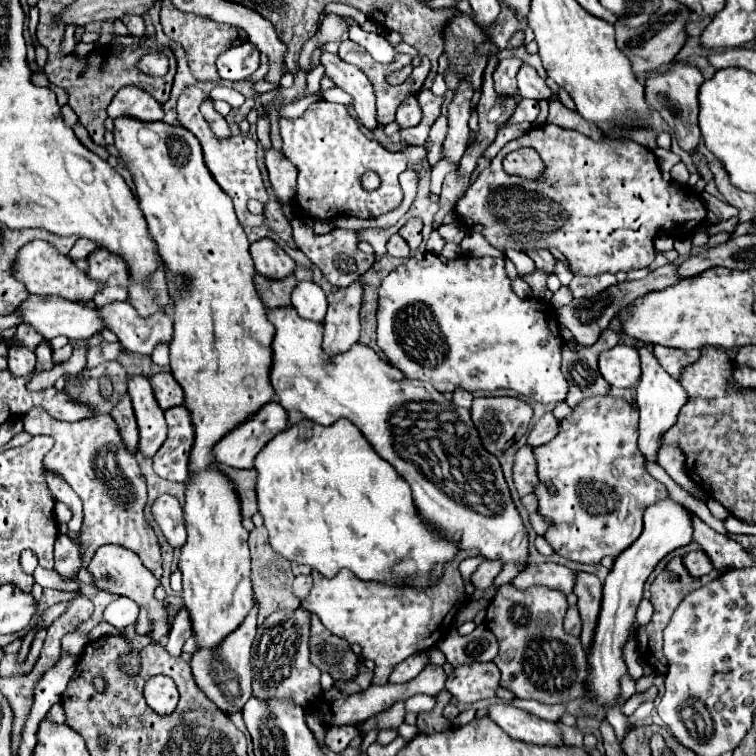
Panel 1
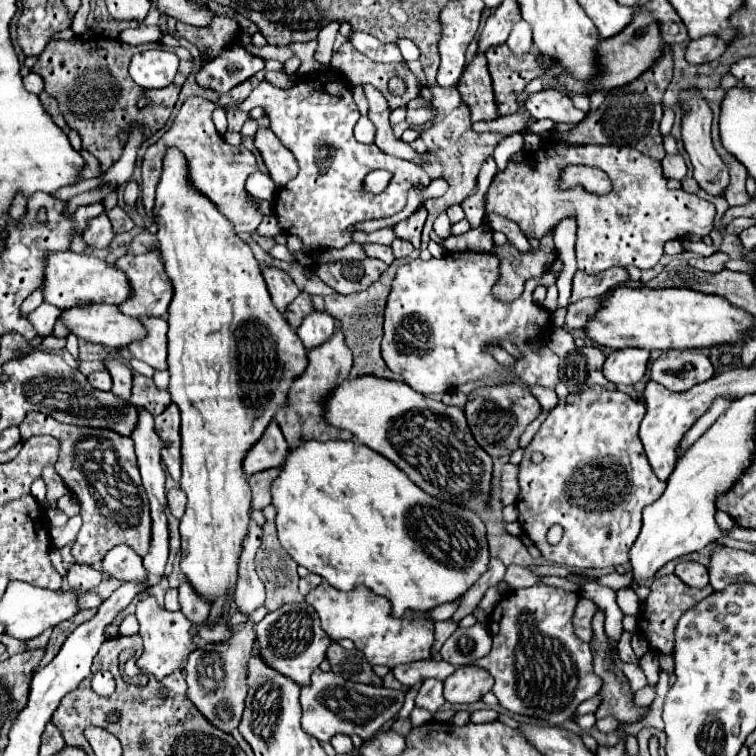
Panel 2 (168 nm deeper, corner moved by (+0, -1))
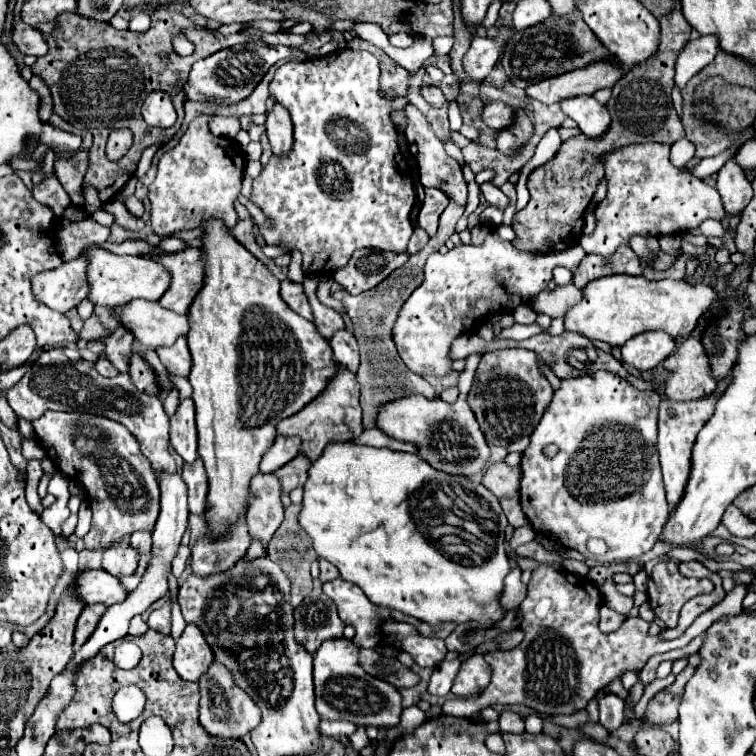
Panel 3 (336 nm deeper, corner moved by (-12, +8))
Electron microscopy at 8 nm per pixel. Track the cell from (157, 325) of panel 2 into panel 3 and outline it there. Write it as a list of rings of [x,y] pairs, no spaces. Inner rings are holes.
[[[178,340],[172,348],[158,348],[156,352],[160,356],[160,362],[168,368],[170,374],[188,378],[192,368],[192,356],[190,356],[186,340]]]

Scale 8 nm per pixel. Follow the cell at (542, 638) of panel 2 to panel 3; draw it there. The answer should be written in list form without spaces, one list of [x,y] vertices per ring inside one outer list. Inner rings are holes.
[[[540,564],[530,578],[528,584],[528,596],[526,600],[520,604],[524,620],[520,624],[520,630],[524,632],[524,640],[520,646],[512,648],[512,650],[504,650],[504,652],[488,652],[486,660],[492,668],[492,682],[490,686],[476,698],[452,698],[446,700],[442,706],[442,712],[446,716],[456,716],[456,718],[470,718],[472,714],[480,712],[480,708],[488,708],[494,704],[524,704],[540,714],[574,714],[578,710],[584,710],[586,704],[598,694],[600,688],[604,688],[606,684],[610,684],[612,680],[624,676],[626,672],[640,672],[646,664],[646,660],[654,654],[662,654],[674,648],[684,648],[688,646],[688,642],[692,638],[696,638],[698,634],[702,634],[704,630],[710,628],[710,624],[714,624],[718,618],[722,618],[724,614],[736,616],[742,610],[742,600],[746,596],[746,586],[748,582],[744,582],[742,578],[734,578],[734,590],[730,594],[726,594],[726,598],[710,608],[708,612],[704,612],[702,616],[698,616],[698,620],[684,632],[684,636],[676,638],[676,640],[664,640],[660,636],[650,636],[650,622],[644,622],[642,618],[628,618],[622,628],[618,628],[616,632],[604,634],[598,628],[600,622],[600,606],[602,606],[602,594],[598,590],[598,586],[594,582],[590,582],[588,578],[578,578],[570,572],[564,570],[556,570],[550,564]]]

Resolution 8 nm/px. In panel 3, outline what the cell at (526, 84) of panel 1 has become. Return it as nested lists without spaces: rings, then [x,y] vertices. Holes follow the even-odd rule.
[[[576,96],[572,100],[564,100],[562,110],[578,124],[580,132],[590,138],[602,138],[612,122],[608,108],[592,96]]]

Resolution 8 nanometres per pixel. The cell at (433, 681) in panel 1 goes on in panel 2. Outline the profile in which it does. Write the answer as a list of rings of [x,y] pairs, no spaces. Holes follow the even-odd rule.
[[[318,669],[318,673],[312,675],[312,685],[304,687],[300,693],[300,703],[304,711],[302,727],[318,741],[330,741],[338,733],[346,733],[350,737],[358,735],[366,741],[402,709],[402,701],[402,691],[352,683],[332,671],[324,673]]]

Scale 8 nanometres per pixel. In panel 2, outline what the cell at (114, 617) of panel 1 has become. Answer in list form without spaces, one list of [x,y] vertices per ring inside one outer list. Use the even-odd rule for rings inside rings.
[[[134,615],[124,617],[122,623],[120,623],[120,627],[118,627],[118,631],[120,631],[120,635],[134,635],[134,633],[138,633],[138,621],[136,621],[136,617]]]

